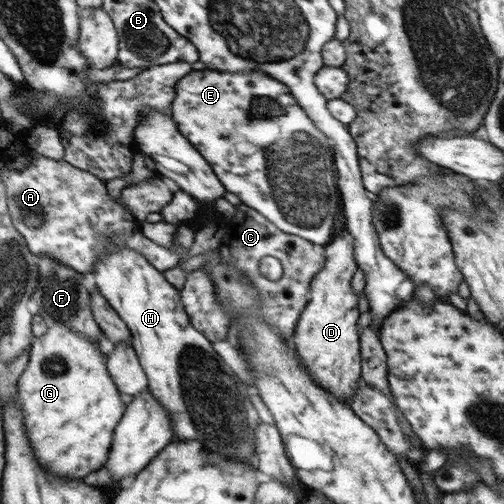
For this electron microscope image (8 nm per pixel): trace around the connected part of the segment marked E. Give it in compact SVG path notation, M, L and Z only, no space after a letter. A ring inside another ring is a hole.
M206 68L190 71L184 79L177 83L176 91L177 98L174 99L171 107L173 120L178 124L180 131L189 139L190 144L193 144L194 149L210 163L213 171L217 173L231 196L236 195L246 206L257 210L264 218L267 218L284 232L301 236L317 245L325 246L332 240L334 216L338 216L342 209L341 196L336 183L337 175L334 170L334 156L332 156L334 154L334 144L332 140L314 126L313 120L310 120L310 117L299 107L285 84L262 72L230 74L230 72L216 72L216 70Z

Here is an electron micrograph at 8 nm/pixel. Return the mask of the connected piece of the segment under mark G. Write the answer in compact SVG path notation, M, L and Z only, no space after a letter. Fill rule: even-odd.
M49 320L44 335L35 337L29 362L17 383L17 402L25 412L25 426L33 452L38 454L45 472L67 478L84 478L106 464L112 448L117 424L121 423L127 405L108 368L108 356L102 354L98 342L89 340L69 328L64 321Z

